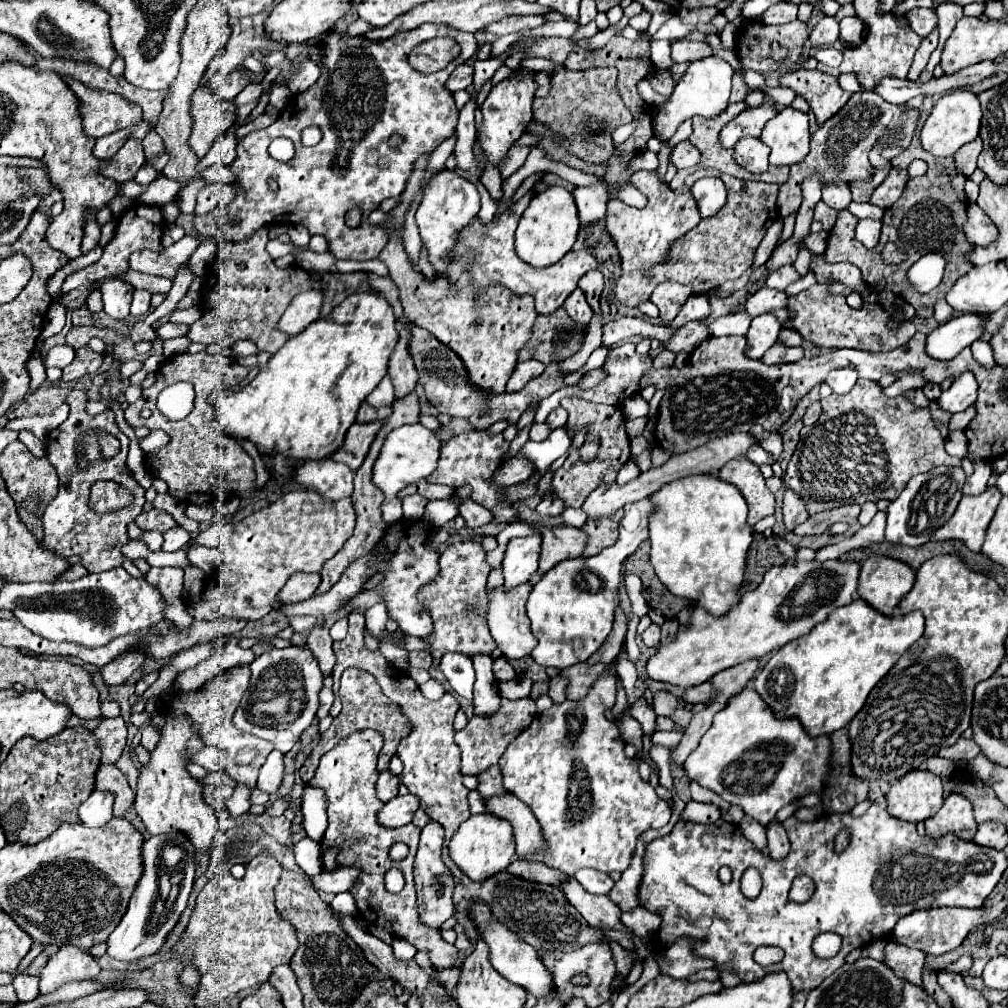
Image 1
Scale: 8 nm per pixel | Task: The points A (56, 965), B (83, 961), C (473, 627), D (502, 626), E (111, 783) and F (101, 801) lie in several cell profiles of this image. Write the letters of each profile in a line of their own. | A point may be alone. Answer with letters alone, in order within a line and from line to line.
A B
C
D
E
F

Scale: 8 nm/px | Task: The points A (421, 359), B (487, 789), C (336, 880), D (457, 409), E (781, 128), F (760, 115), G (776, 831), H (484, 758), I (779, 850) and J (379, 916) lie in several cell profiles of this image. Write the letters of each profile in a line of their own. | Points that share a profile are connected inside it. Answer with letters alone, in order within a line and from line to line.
A D
B
C
E
F
G I
H
J

